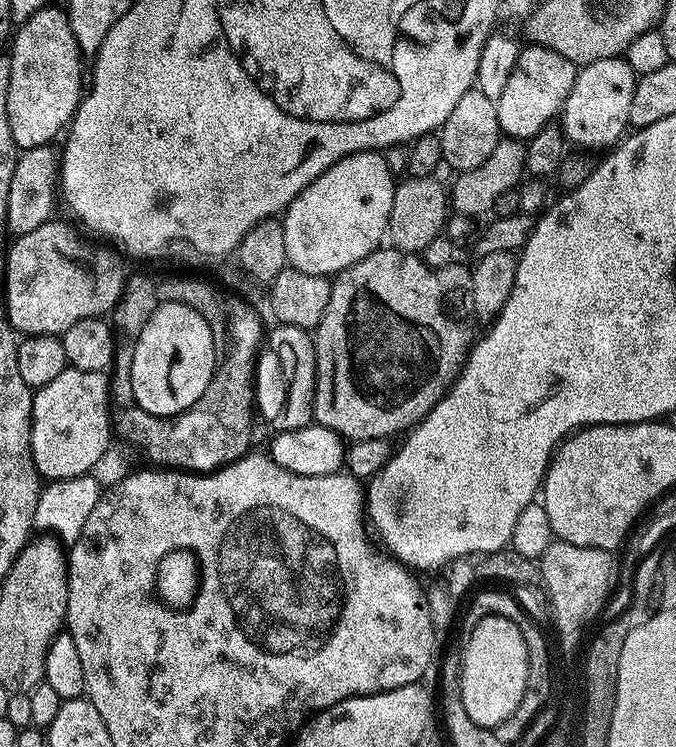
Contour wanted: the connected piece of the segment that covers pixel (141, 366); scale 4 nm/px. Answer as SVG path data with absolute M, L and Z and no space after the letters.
M180 300L158 304L153 312L147 313L140 336L136 339L134 362L130 366L135 404L155 416L176 416L190 406L194 406L194 402L198 402L198 398L210 385L216 368L214 336L210 332L206 318L202 318L198 310L194 310Z

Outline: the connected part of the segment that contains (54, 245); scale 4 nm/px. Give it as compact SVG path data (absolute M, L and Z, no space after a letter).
M56 218L38 226L38 230L30 230L30 234L15 237L11 242L8 261L4 264L2 310L8 315L10 326L21 337L60 336L70 330L74 322L82 322L82 318L107 317L125 295L124 272L116 265L115 258L108 252L91 252L79 244L69 226L59 224Z

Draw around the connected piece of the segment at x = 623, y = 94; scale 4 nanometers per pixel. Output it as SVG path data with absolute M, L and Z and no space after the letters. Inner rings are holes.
M611 56L605 60L583 65L577 71L574 86L564 103L564 111L562 113L564 124L562 123L562 131L565 141L569 145L577 144L580 148L604 148L603 150L611 149L619 144L630 128L628 122L630 118L630 102L634 98L634 86L637 79L636 73L628 65L628 61L623 58Z

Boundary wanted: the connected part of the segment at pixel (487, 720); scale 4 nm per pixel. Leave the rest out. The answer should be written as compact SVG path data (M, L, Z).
M487 616L471 625L468 645L462 651L460 670L460 693L466 714L478 722L495 730L522 702L522 694L528 681L528 647L522 630L510 622L510 618Z

